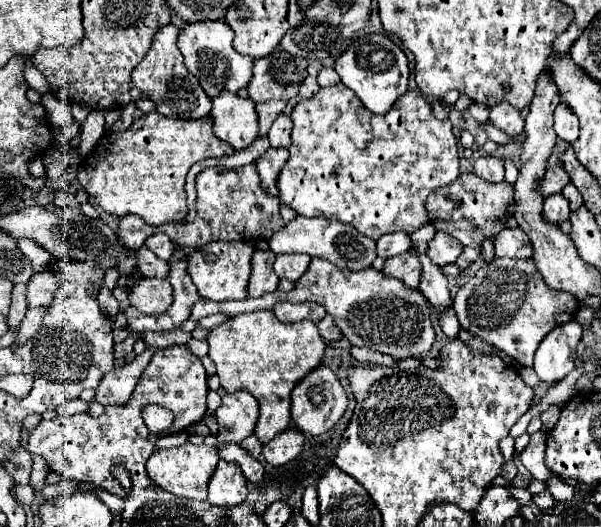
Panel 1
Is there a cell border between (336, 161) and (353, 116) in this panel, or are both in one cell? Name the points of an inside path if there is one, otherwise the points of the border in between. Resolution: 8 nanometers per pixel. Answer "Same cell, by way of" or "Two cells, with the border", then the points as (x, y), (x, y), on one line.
Same cell, by way of (331, 157), (325, 143), (336, 138)

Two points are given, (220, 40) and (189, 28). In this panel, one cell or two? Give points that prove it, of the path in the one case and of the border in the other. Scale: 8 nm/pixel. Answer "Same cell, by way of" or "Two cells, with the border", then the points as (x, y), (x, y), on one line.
Same cell, by way of (202, 34)

